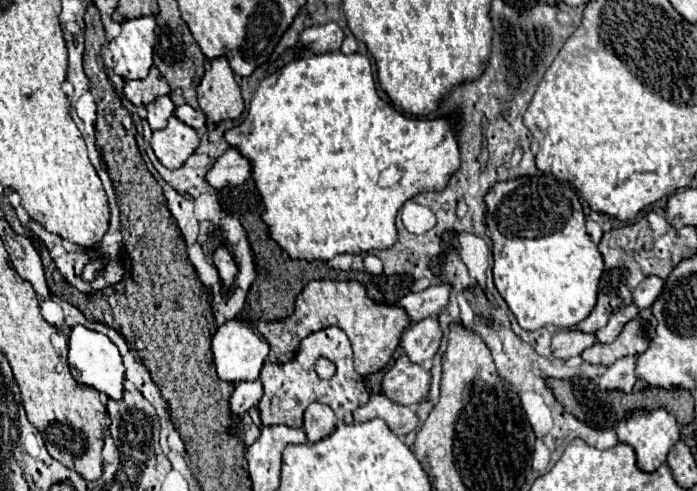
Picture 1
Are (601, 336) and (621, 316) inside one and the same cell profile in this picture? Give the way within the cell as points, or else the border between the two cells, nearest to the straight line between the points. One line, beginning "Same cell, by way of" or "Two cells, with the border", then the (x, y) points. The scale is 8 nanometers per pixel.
Same cell, by way of (612, 326)

